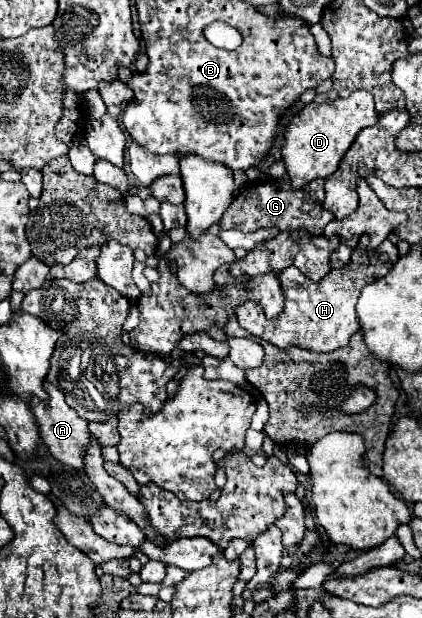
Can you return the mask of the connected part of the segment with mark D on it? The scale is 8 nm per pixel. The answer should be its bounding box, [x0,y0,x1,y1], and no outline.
[280,90,378,188]

